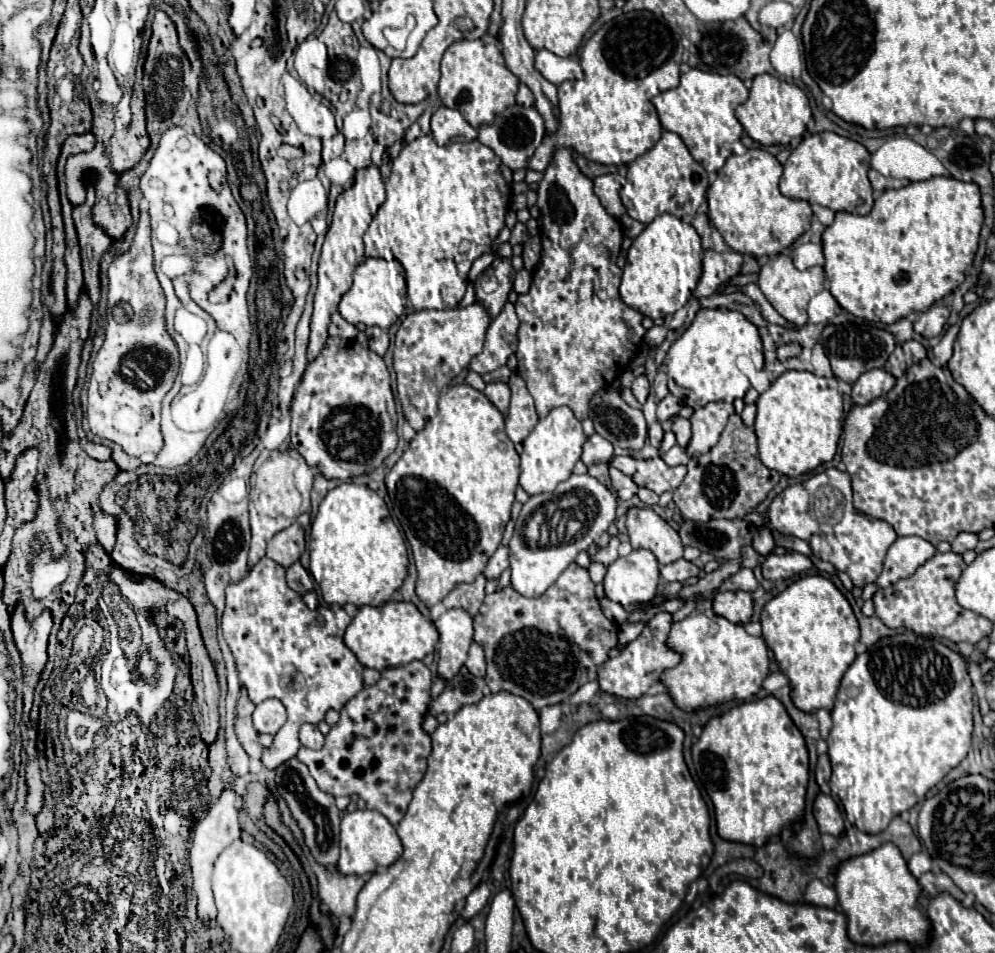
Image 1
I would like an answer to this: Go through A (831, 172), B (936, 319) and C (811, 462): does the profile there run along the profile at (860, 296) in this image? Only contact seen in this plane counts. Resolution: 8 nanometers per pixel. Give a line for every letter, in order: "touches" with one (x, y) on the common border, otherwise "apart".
A: touches (858, 214)
B: touches (928, 307)
C: apart

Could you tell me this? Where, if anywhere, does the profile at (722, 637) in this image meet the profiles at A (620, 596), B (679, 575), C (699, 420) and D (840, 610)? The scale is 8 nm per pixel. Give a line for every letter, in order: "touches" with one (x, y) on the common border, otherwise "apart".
A: apart
B: apart
C: apart
D: touches (767, 647)

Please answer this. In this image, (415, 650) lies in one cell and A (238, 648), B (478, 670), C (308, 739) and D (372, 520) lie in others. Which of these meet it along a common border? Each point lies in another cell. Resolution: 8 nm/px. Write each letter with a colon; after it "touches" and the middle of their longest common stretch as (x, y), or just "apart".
A: touches (350, 648)
B: apart
C: apart
D: touches (376, 606)

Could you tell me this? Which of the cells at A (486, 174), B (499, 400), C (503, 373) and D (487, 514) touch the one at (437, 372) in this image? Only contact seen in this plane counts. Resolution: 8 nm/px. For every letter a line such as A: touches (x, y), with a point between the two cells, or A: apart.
A: touches (434, 309)
B: apart
C: apart
D: touches (437, 407)

